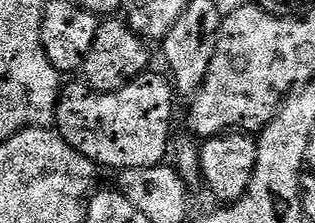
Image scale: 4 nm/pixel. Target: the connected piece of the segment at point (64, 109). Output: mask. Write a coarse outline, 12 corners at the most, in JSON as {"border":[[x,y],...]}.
{"border":[[67,84],[56,131],[98,167],[163,164],[176,90]]}

